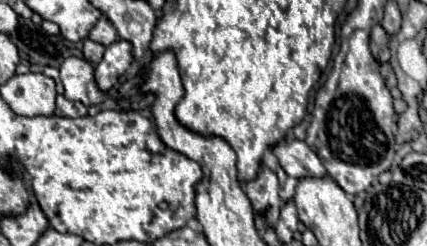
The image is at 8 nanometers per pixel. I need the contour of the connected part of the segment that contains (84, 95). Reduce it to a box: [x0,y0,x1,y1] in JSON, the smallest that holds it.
[60,57,106,107]

